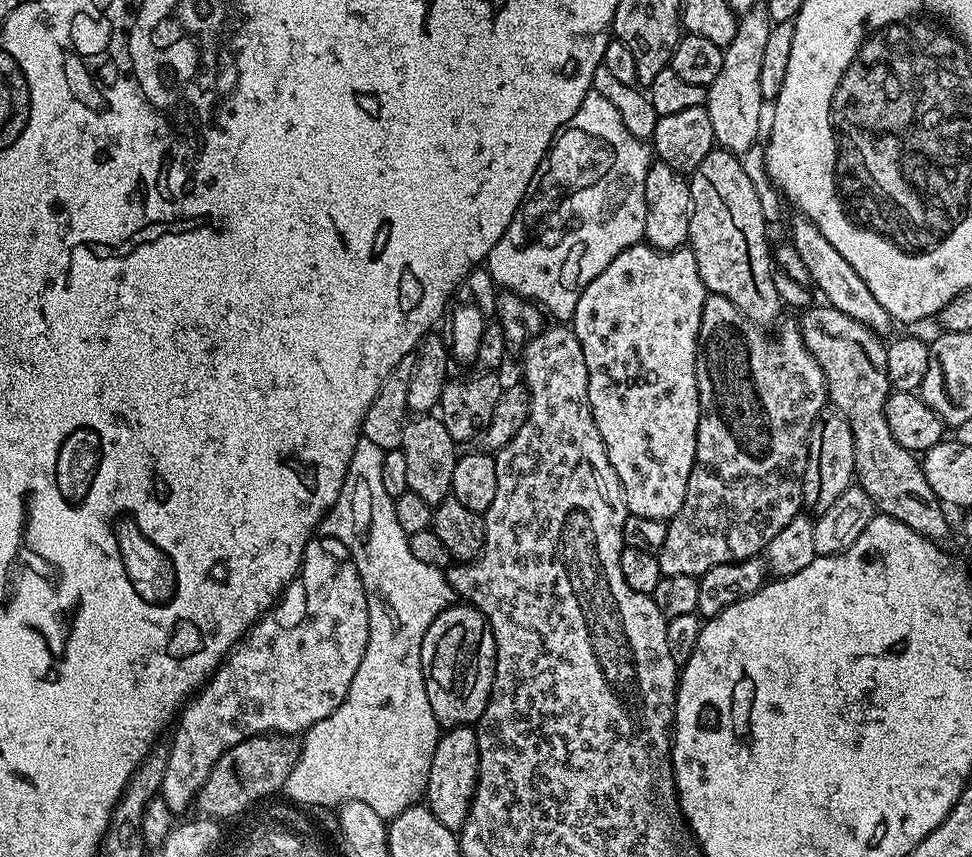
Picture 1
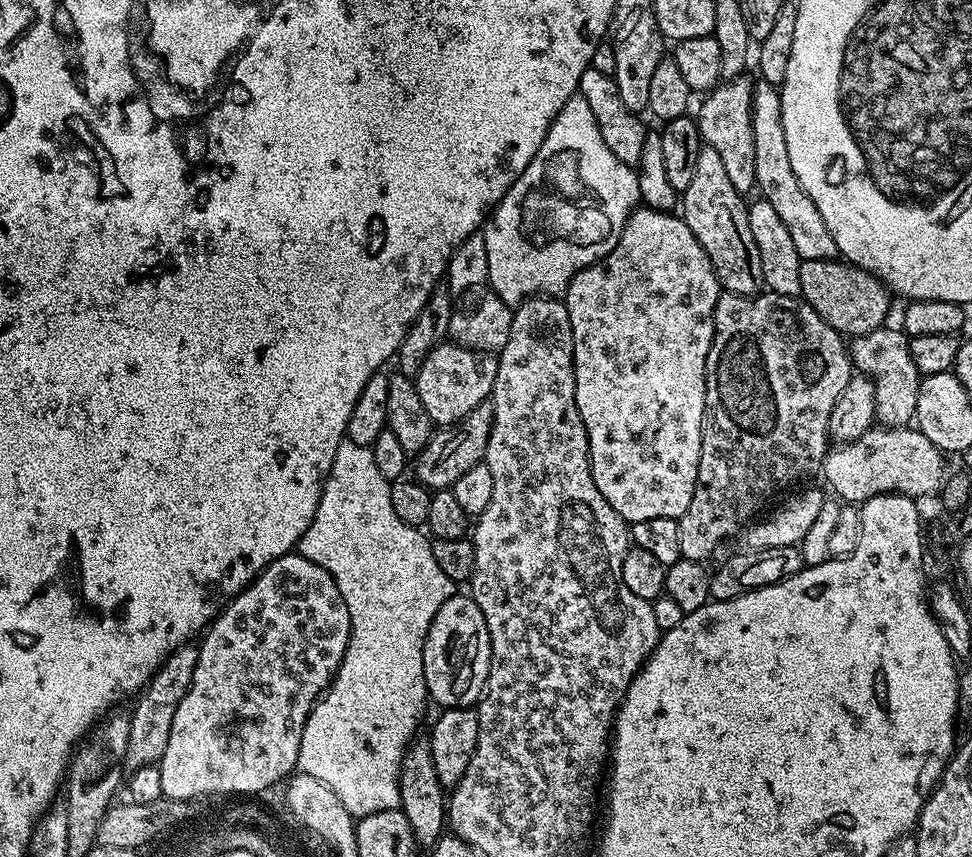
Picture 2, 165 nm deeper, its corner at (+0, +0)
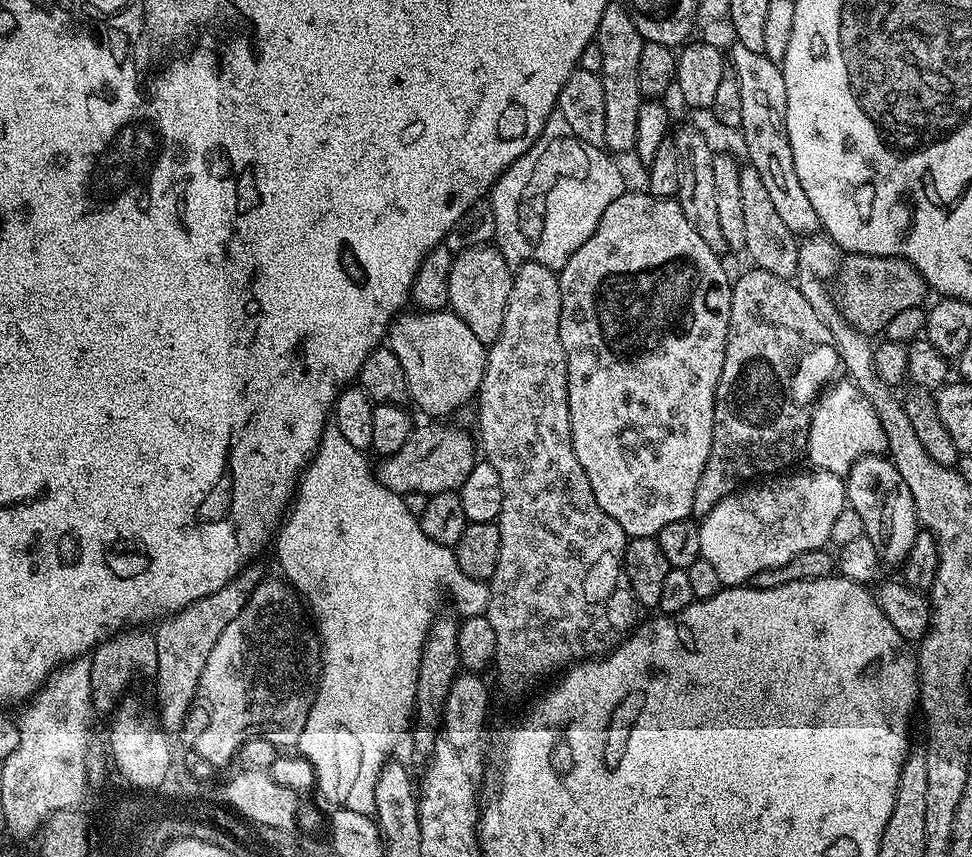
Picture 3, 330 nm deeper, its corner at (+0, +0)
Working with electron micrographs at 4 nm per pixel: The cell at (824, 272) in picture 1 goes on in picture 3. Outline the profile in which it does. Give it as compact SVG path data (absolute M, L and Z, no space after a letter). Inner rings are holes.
M735 43L730 49L730 68L742 86L742 116L739 132L745 136L746 160L762 178L770 193L770 202L778 210L782 222L797 238L807 238L821 231L820 219L798 182L794 170L794 154L790 150L790 138L786 130L786 78L781 65L770 62L763 52L746 50L746 46Z

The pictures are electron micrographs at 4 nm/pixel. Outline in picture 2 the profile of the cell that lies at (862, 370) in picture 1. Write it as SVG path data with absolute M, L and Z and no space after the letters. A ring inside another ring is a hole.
M891 326L876 328L870 334L857 336L851 341L850 355L857 373L870 377L874 382L874 402L876 403L877 421L885 428L907 428L916 419L916 407L918 406L918 386L921 382L918 366L914 366L914 358L910 358L909 337L903 331L896 332Z

